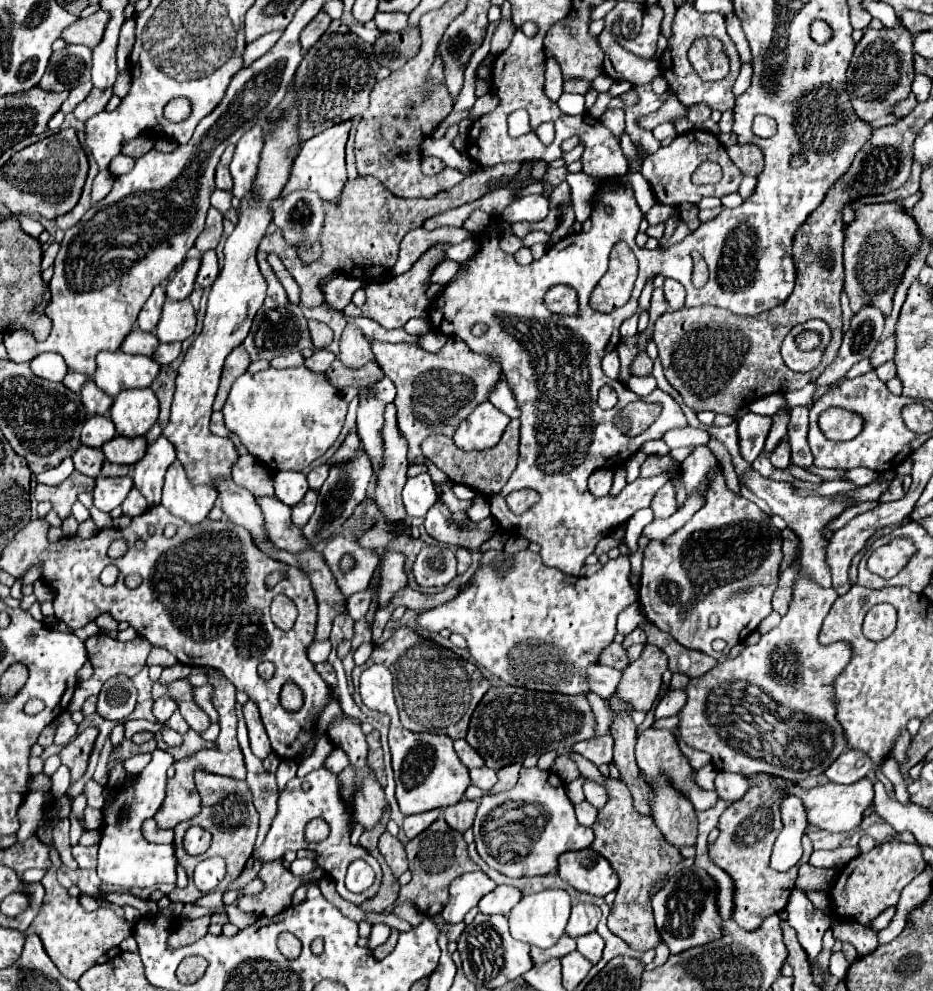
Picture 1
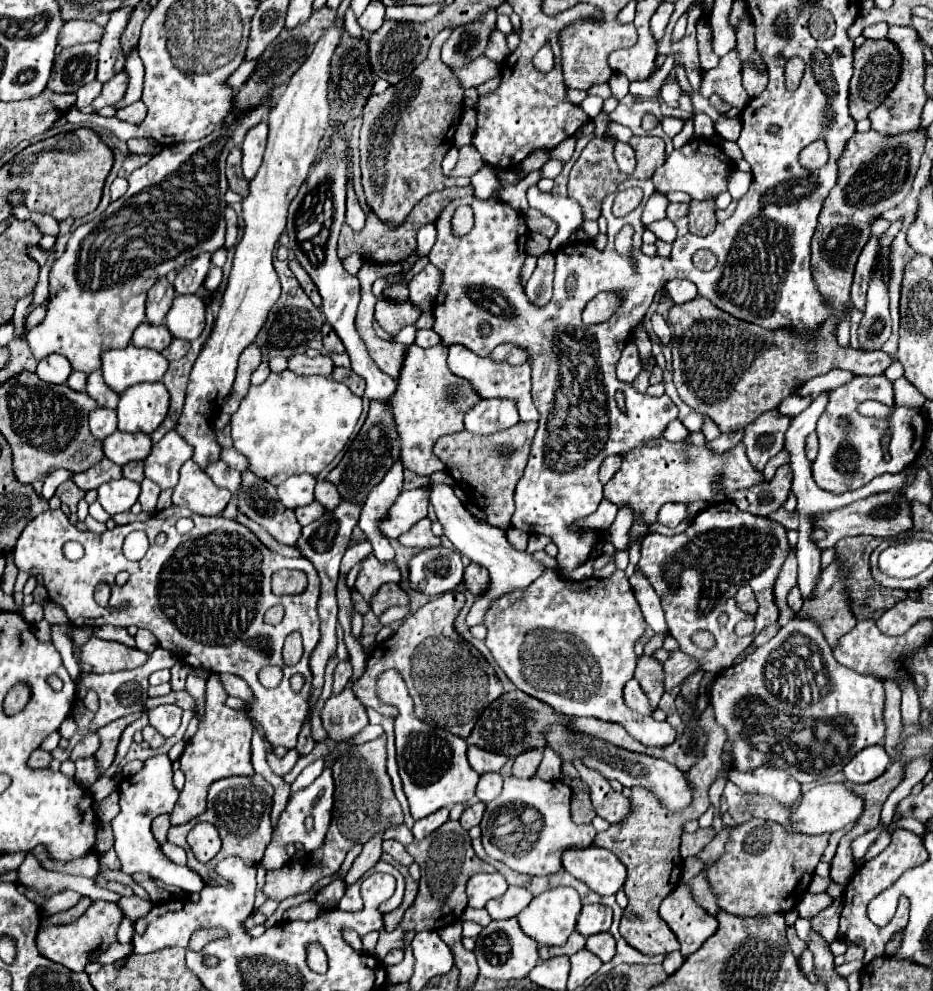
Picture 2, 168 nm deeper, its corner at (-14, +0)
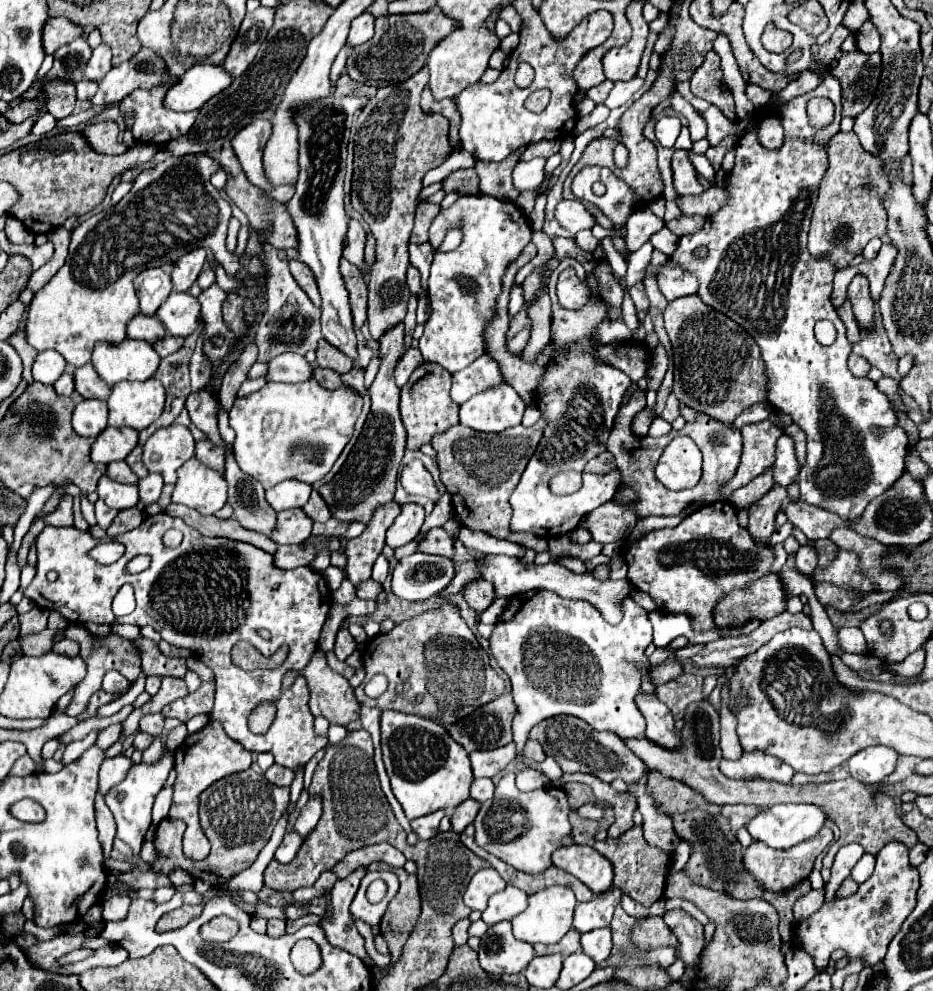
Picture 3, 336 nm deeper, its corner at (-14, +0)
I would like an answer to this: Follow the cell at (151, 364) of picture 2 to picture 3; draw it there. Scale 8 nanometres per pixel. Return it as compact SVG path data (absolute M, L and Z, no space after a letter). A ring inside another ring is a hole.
M124 339L118 345L96 345L92 353L92 365L96 373L112 387L120 381L150 379L160 365L160 357L146 341Z

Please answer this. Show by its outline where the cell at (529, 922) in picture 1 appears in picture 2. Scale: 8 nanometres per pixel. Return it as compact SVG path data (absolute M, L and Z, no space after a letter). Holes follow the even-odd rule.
M556 887L556 889L548 889L544 893L536 895L532 899L532 903L518 915L518 923L528 937L538 941L538 945L562 945L574 931L580 909L582 909L582 905L580 905L580 897L576 893L576 889Z

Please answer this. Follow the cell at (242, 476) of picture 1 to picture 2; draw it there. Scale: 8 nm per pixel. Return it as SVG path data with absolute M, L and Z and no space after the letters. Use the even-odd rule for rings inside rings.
M222 447L220 459L238 471L244 471L248 467L248 461L244 459L244 455L240 455L234 447Z

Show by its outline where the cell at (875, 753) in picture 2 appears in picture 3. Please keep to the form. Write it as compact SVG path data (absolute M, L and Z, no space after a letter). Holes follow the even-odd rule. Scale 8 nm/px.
M884 745L868 747L854 757L850 757L850 777L862 781L862 783L880 783L884 781L896 767L898 753Z

